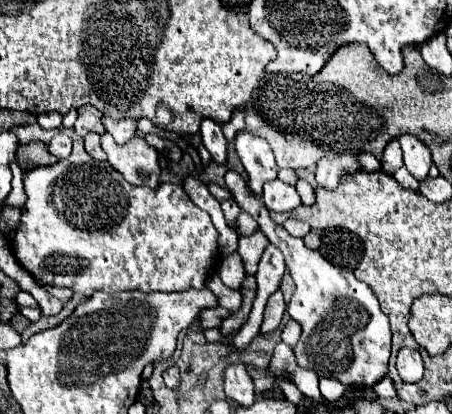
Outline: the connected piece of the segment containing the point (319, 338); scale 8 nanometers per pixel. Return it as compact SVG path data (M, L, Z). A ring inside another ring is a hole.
M228 170L224 179L238 206L258 220L258 226L268 236L270 244L274 244L286 258L286 266L296 284L296 292L286 304L286 312L292 320L302 324L302 336L296 344L298 364L306 370L314 370L322 378L336 378L346 386L374 386L380 382L388 372L390 324L386 314L380 312L378 298L370 286L356 280L350 270L332 266L318 250L306 248L302 238L294 238L278 226L270 218L262 199L254 196L238 173Z

